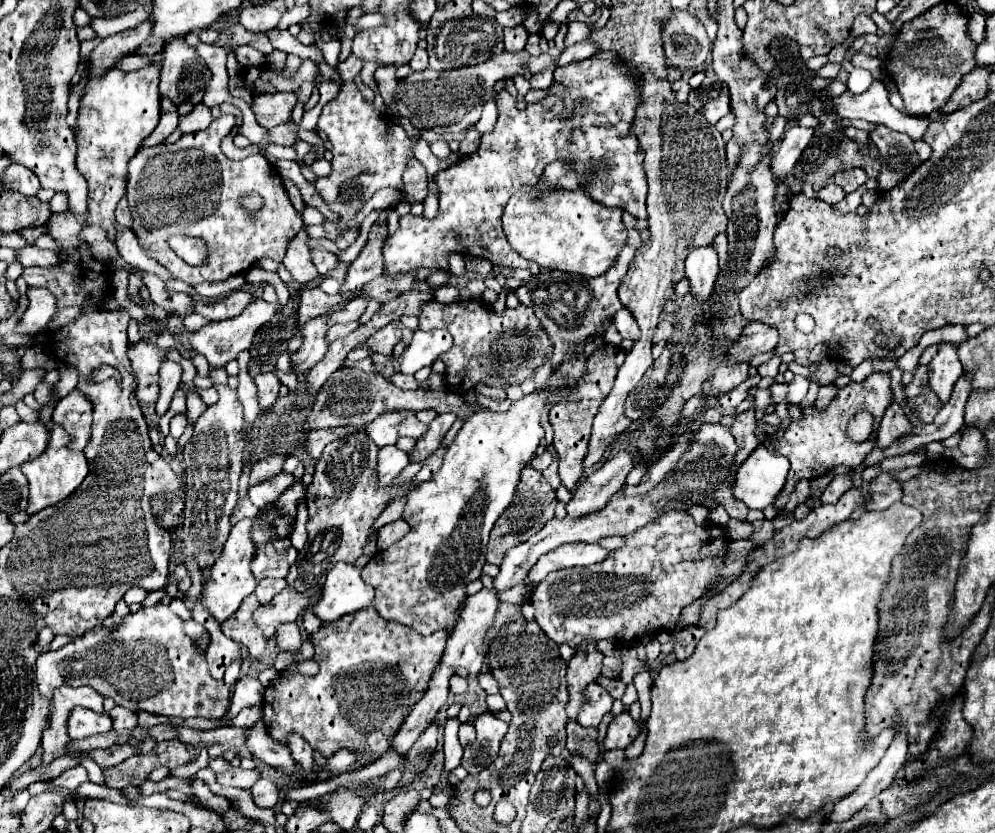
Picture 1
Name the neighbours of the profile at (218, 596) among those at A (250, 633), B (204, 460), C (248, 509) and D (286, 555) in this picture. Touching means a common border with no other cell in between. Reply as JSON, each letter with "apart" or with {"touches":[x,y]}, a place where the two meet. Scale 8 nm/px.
{"A":{"touches":[238,608]},"B":{"touches":[223,548]},"C":{"touches":[244,518]},"D":{"touches":[253,555]}}

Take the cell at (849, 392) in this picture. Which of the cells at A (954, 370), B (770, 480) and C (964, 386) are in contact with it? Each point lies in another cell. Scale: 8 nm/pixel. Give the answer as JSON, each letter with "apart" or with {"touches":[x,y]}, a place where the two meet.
{"A":"apart","B":{"touches":[788,470]},"C":{"touches":[867,453]}}

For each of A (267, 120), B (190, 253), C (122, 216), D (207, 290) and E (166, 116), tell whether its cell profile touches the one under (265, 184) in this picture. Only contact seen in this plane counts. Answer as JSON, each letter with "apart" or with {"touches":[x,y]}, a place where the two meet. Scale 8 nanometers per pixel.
{"A":"apart","B":{"touches":[180,256]},"C":{"touches":[130,212]},"D":{"touches":[217,280]},"E":{"touches":[151,146]}}

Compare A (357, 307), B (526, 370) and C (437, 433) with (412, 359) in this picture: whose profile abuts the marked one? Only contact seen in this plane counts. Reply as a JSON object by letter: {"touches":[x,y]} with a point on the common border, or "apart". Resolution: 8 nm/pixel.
{"A":"apart","B":{"touches":[444,329]},"C":"apart"}

